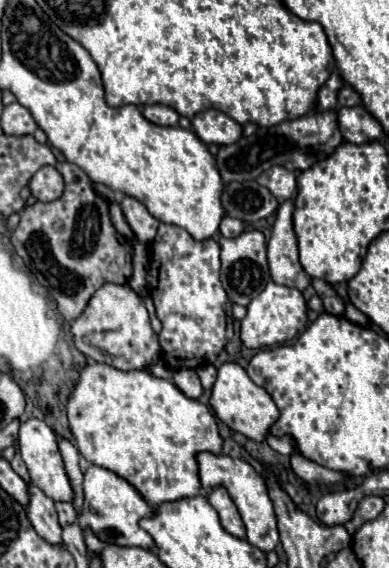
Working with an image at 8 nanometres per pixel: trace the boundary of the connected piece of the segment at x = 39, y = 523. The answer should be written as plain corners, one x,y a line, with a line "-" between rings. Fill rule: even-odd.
30,485
30,503
28,503
28,519
34,531
48,541
50,545
62,545
62,527
58,523
58,515
54,509
54,501
48,499
38,487

